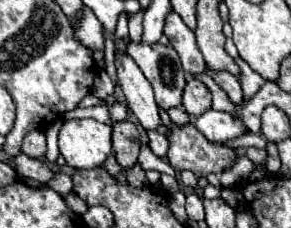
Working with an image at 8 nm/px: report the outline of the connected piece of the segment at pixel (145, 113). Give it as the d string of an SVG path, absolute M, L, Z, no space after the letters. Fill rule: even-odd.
M115 50L115 66L129 108L135 112L145 130L155 130L161 124L161 118L157 114L157 102L153 98L153 88L149 80L127 52Z

